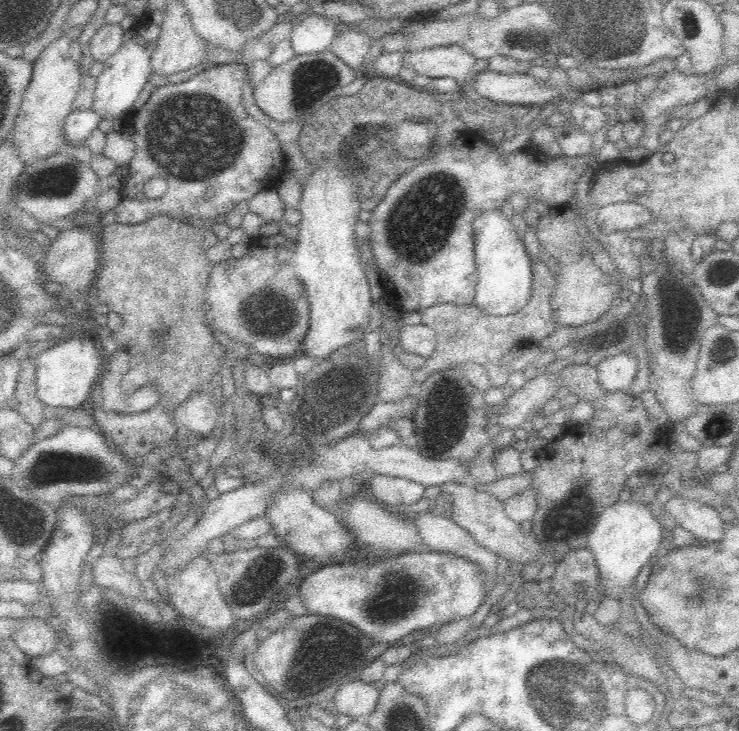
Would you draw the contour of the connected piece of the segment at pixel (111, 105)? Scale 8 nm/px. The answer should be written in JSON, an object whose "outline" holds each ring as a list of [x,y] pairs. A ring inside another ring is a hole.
{"outline":[[[129,39],[122,43],[117,52],[114,52],[104,63],[104,70],[95,85],[93,106],[91,107],[101,120],[115,121],[115,117],[126,117],[133,109],[146,82],[149,82],[151,73],[151,57],[153,49],[146,42],[140,45]]]}

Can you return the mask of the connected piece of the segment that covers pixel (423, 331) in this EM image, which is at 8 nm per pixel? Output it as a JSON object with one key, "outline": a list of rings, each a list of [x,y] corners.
{"outline":[[[422,323],[400,326],[398,334],[399,352],[404,356],[418,355],[428,359],[436,349],[436,335]]]}

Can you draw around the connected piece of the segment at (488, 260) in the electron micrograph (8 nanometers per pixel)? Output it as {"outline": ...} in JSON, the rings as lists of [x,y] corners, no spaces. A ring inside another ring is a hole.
{"outline":[[[492,210],[476,218],[474,236],[476,236],[474,258],[476,258],[476,272],[478,272],[474,304],[492,316],[506,316],[518,312],[530,300],[533,270],[530,256],[526,254],[524,244],[520,242],[517,228],[502,212]]]}

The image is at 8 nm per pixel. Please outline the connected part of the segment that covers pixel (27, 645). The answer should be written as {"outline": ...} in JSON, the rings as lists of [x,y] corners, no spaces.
{"outline":[[[24,618],[12,638],[28,658],[50,654],[58,642],[56,632],[40,618]]]}

